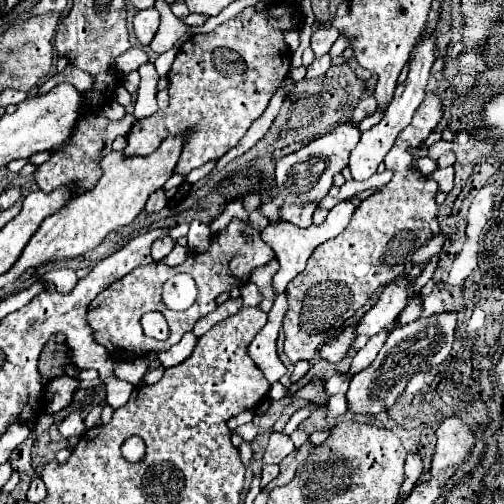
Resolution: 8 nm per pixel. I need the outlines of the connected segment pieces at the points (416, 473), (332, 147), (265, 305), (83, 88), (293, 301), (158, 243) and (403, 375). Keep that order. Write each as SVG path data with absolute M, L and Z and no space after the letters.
M409 452L407 454L407 462L405 462L405 482L401 486L401 492L409 492L411 486L415 486L417 478L423 474L423 462L421 462L421 454L419 452Z
M345 122L345 124L339 124L337 128L333 128L329 134L313 140L305 148L301 148L289 156L283 156L277 162L277 170L275 170L275 182L277 182L275 198L281 204L289 204L289 202L301 204L305 200L325 198L333 184L333 174L339 174L349 164L349 152L357 146L359 138L361 138L361 130L357 128L357 124Z
M271 260L267 266L257 268L253 272L253 276L251 276L251 282L257 284L259 292L263 294L263 302L259 304L263 312L269 312L269 308L273 306L273 300L277 296L277 292L273 290L273 276L275 276L277 270L279 270L279 262L277 260Z
M67 64L67 68L65 68L63 72L59 72L57 76L53 76L49 82L45 82L45 84L41 86L41 90L43 90L43 92L49 92L51 88L55 88L55 86L61 84L61 82L71 82L79 92L87 92L87 90L93 88L95 78L93 78L89 72L79 70L79 68L71 66L71 64Z
M427 92L421 106L415 110L413 122L401 130L393 148L385 156L385 166L393 172L391 182L365 198L353 212L347 230L321 244L321 248L309 258L307 268L289 282L289 310L283 320L283 330L285 354L293 364L299 360L313 360L321 344L343 332L349 322L373 308L377 302L377 290L385 288L405 272L407 264L411 264L413 252L431 238L431 220L437 218L435 194L439 184L419 172L415 166L417 156L409 152L409 146L421 148L423 140L437 128L441 118L441 96Z
M171 236L157 238L157 240L153 242L153 250L151 250L153 260L155 260L155 262L161 262L161 260L163 260L171 250L173 250L173 246L175 246L175 240L173 240Z
M441 312L395 328L395 332L391 332L389 340L385 342L377 358L371 362L371 366L353 376L351 388L347 392L351 408L357 414L377 416L379 412L393 406L393 402L399 398L411 376L415 376L417 372L437 368L443 360L447 360L455 340L456 324L457 312Z

